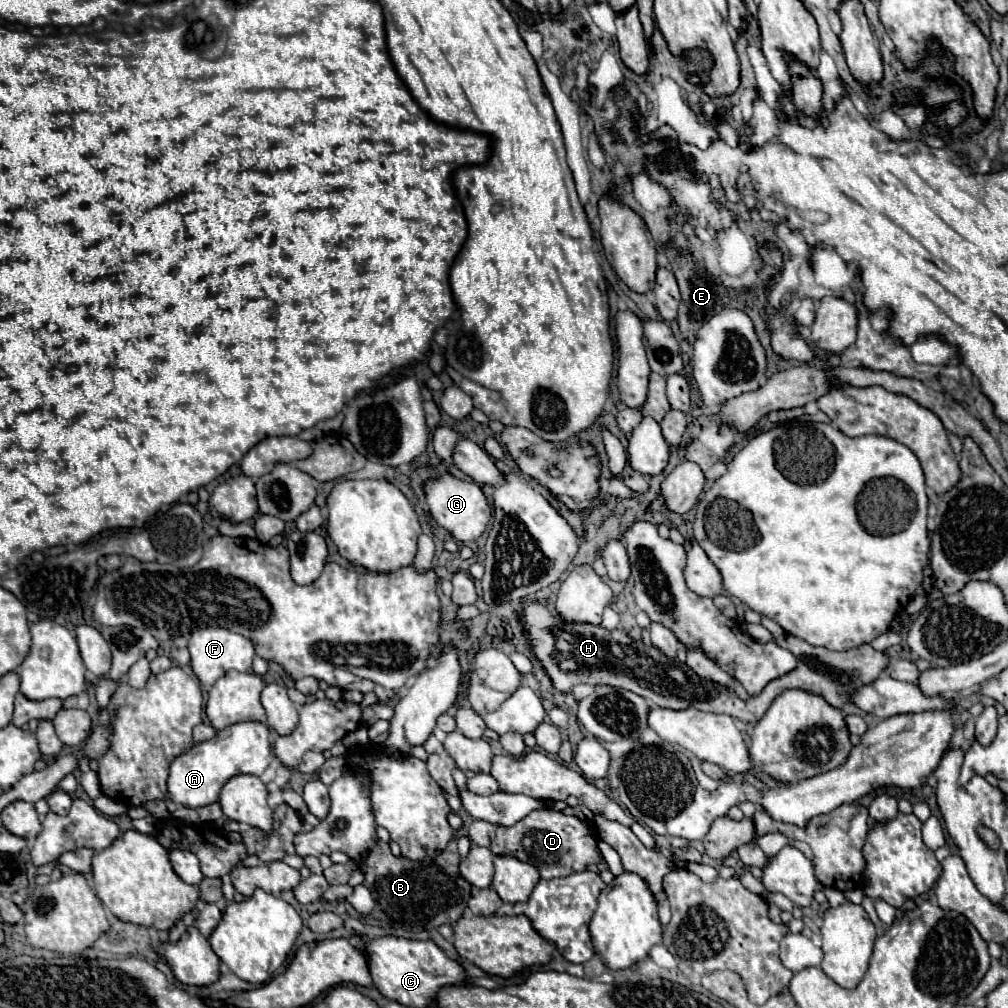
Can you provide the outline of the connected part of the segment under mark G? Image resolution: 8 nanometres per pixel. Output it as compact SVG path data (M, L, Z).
M441 473L439 477L427 479L423 483L423 493L425 493L425 503L429 507L429 515L431 515L433 523L447 529L455 539L467 543L467 541L475 541L483 535L483 531L491 519L491 509L489 509L487 497L483 495L483 491L477 483L457 479L451 473Z

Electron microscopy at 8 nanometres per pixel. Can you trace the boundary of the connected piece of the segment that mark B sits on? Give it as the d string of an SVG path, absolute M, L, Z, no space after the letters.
M377 841L373 851L367 855L365 861L361 861L359 869L365 875L363 885L371 891L375 899L375 909L371 911L371 919L375 919L379 927L383 929L403 929L411 933L419 931L431 931L439 925L455 925L457 919L461 919L463 911L467 909L467 901L471 899L471 885L461 877L459 873L459 853L457 853L457 841L449 841L447 849L437 855L437 859L423 859L423 861L409 861L403 857L393 857L387 843Z

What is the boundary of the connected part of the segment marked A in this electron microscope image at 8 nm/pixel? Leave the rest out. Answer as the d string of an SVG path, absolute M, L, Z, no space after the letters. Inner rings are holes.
M235 723L217 733L215 739L203 741L179 755L171 763L167 779L167 799L189 809L199 809L219 801L221 787L235 775L261 775L273 761L269 729L263 723Z

